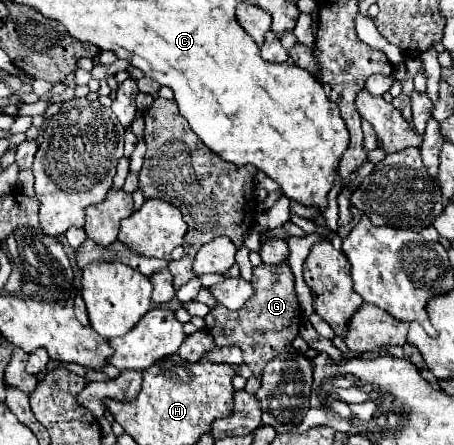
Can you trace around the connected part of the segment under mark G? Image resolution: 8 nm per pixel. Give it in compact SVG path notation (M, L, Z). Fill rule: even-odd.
M262 263L253 268L252 281L261 282L261 289L255 289L253 297L239 311L229 311L227 307L217 305L209 311L205 323L207 331L215 339L215 345L237 345L243 351L243 363L253 371L255 377L261 377L263 365L271 361L271 357L289 357L287 351L291 351L291 341L297 337L301 309L293 289L293 273L287 265Z

